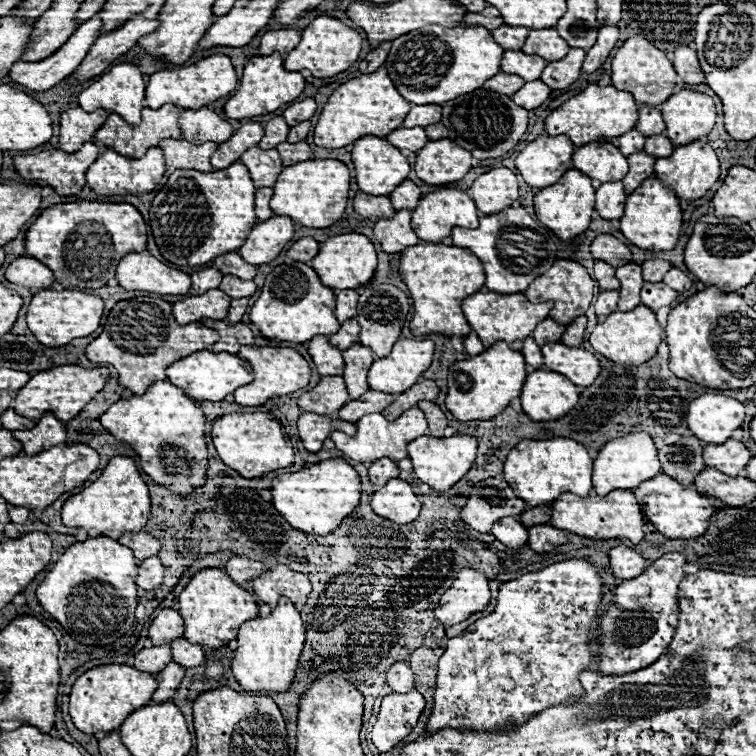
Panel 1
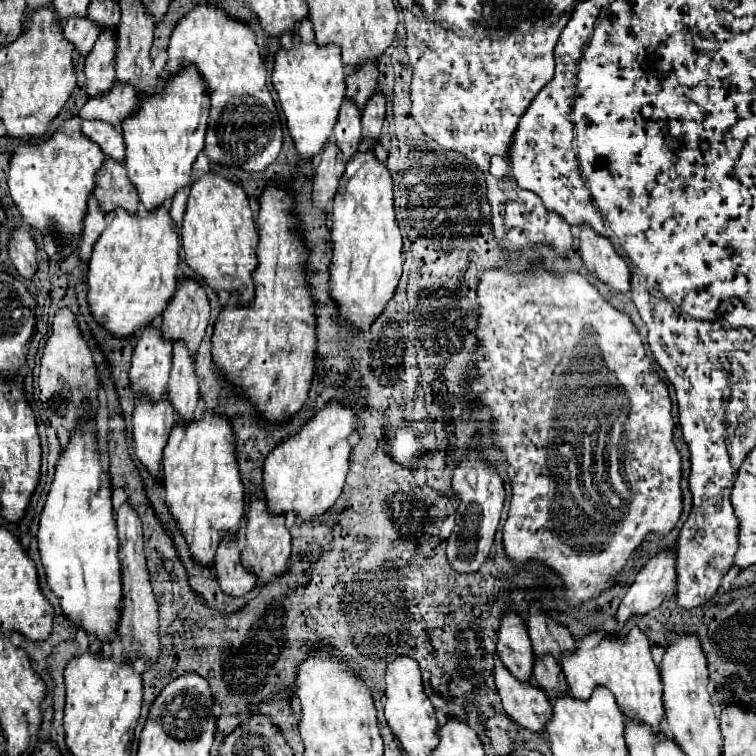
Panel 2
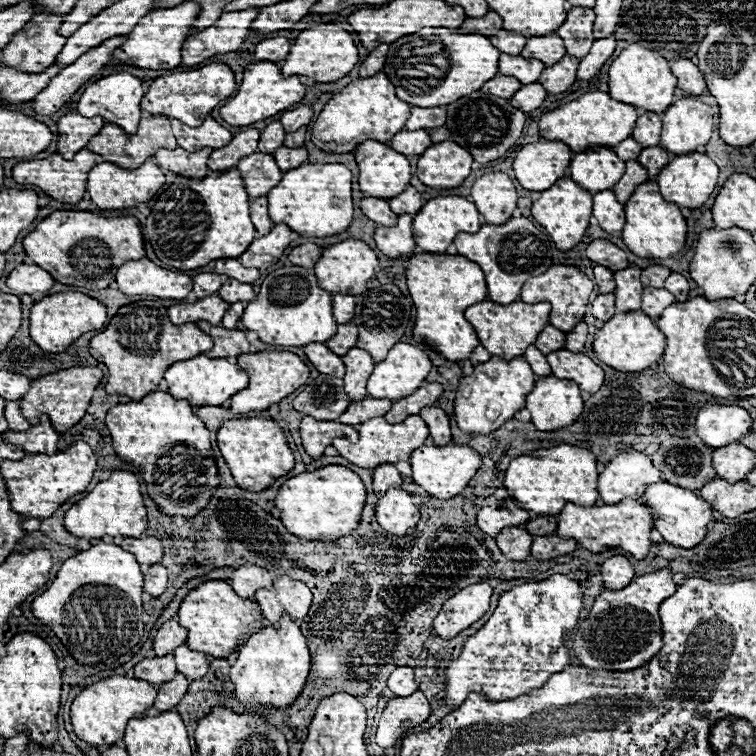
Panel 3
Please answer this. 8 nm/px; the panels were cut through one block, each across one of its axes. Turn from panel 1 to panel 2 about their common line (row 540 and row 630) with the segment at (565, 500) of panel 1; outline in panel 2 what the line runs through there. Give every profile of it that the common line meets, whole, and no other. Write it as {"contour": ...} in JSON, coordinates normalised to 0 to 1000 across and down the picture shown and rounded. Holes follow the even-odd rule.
{"contour":[[[836,831],[825,844],[812,844],[799,836],[772,841],[762,852],[759,865],[746,865],[743,886],[759,923],[778,926],[786,910],[802,907],[812,918],[820,939],[831,952],[857,958],[865,971],[876,968],[876,899],[870,884],[862,876],[860,849],[844,831]]]}

